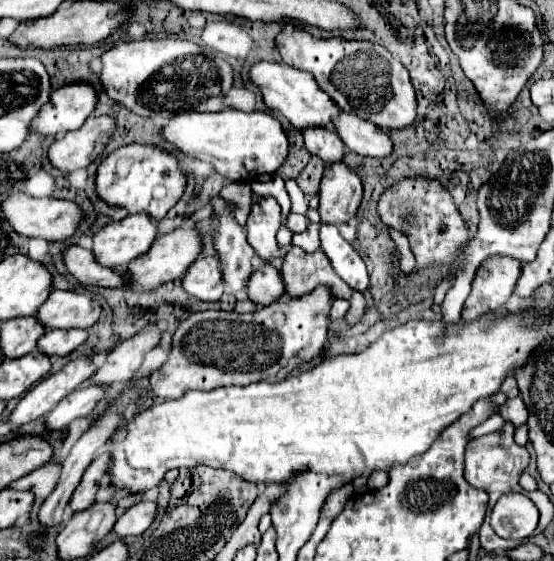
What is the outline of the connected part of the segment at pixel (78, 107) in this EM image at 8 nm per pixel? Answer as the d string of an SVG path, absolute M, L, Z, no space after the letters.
M73 82L51 92L47 106L31 122L31 132L47 136L65 134L83 126L97 104L97 94L87 82Z

